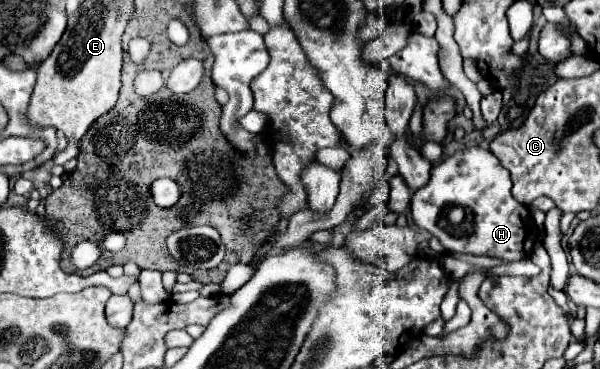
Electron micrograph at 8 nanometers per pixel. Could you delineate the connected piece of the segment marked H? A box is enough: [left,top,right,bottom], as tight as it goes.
[410,146,538,262]

